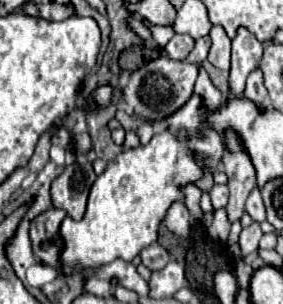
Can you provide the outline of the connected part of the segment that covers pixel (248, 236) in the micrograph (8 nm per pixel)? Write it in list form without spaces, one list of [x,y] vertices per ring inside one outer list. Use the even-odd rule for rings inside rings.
[[[253,222],[249,228],[243,228],[238,240],[239,246],[241,246],[241,254],[247,256],[249,252],[257,250],[261,236],[263,236],[263,232],[261,232],[261,228],[259,228],[257,222]]]

